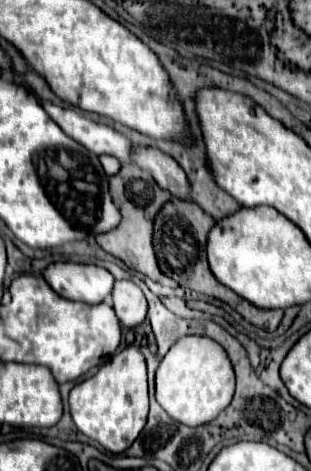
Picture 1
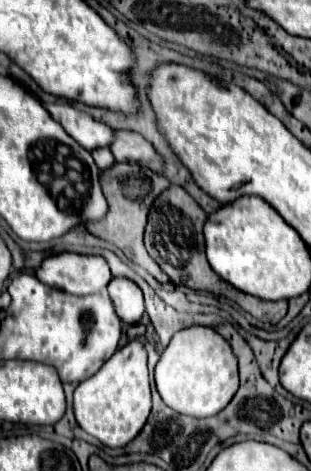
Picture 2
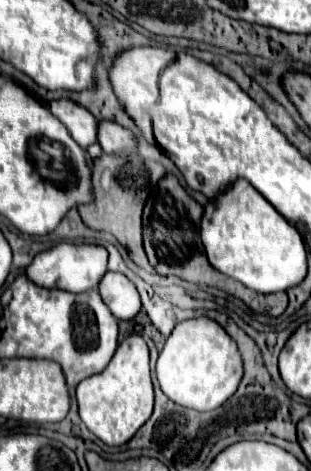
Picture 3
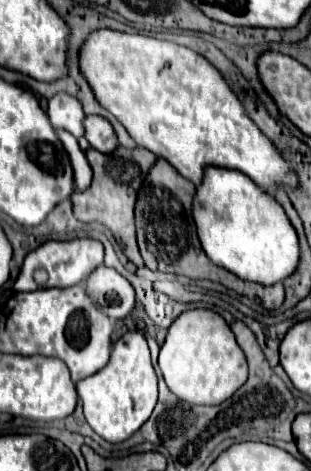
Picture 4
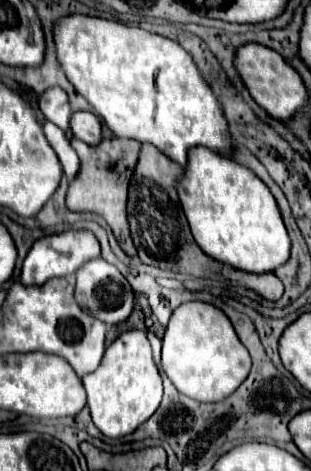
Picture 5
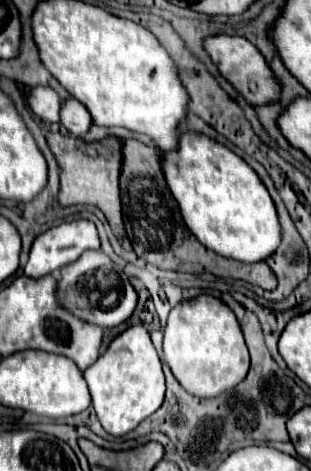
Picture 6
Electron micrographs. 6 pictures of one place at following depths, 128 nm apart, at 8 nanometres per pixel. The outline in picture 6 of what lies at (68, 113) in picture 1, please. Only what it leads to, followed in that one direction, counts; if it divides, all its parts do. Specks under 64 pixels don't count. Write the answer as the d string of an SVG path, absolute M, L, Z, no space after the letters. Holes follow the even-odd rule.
M32 88L28 94L30 110L44 122L58 122L60 120L60 96L52 88Z

